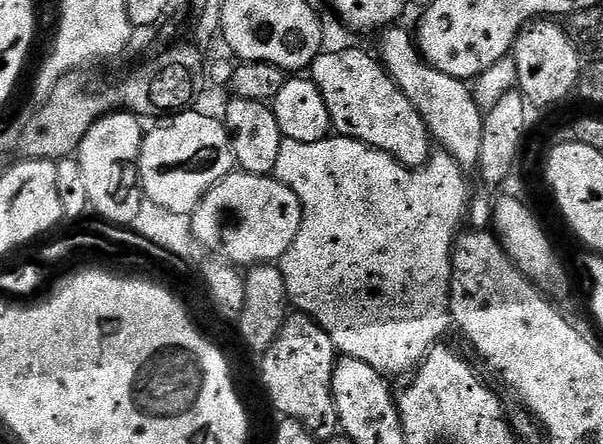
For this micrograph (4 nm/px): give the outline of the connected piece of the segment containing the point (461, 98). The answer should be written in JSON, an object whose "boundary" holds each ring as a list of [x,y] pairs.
{"boundary":[[[388,28],[379,35],[379,61],[389,76],[396,81],[400,91],[408,97],[410,104],[414,104],[414,108],[422,116],[433,143],[460,166],[476,168],[482,147],[485,111],[476,101],[473,87],[465,79],[438,72],[438,68],[434,68],[420,55],[413,31],[396,29],[400,28]]]}

